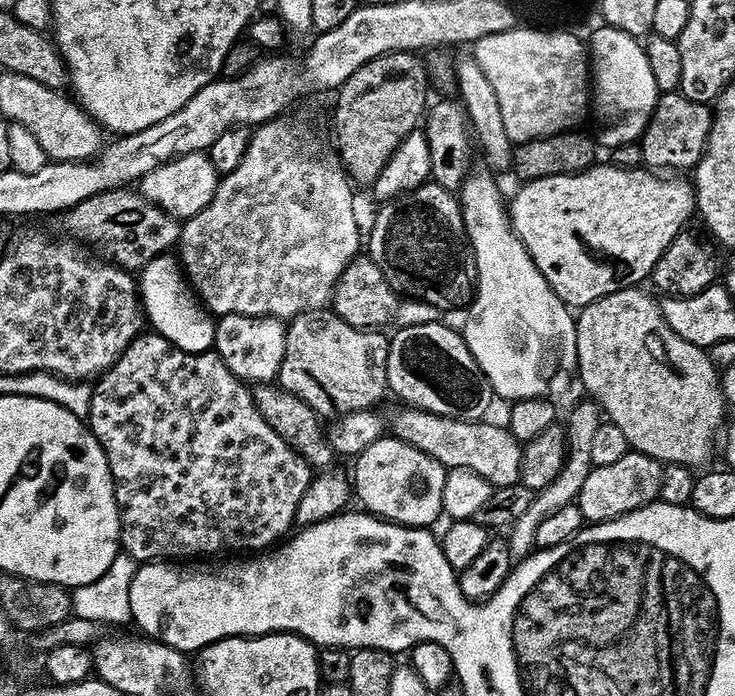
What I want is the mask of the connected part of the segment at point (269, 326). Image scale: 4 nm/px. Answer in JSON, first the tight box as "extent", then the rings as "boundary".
{"extent":[213,315,287,383],"boundary":[[[224,315],[217,319],[213,349],[240,379],[257,383],[273,381],[285,354],[287,327],[275,316]]]}

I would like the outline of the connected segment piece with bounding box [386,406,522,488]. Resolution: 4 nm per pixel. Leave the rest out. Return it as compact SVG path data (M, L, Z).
M407 406L396 407L400 408L394 409L392 417L389 415L386 420L391 435L422 450L422 454L434 458L445 469L469 468L497 488L508 487L519 481L522 444L512 436L507 427L499 428L496 424L488 424L489 422L435 416Z

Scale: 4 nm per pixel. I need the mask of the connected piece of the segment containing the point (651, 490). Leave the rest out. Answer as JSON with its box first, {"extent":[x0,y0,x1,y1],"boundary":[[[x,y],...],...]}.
{"extent":[574,450,661,524],"boundary":[[[629,450],[624,457],[618,459],[618,462],[593,467],[590,474],[586,474],[586,482],[582,482],[582,490],[574,503],[582,510],[585,521],[594,524],[644,508],[660,495],[661,467],[661,461]]]}

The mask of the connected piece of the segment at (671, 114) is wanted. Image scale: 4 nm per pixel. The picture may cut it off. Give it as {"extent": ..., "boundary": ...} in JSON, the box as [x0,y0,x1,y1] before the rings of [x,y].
{"extent":[639,91,712,170],"boundary":[[[680,91],[663,93],[657,99],[652,116],[639,138],[642,150],[643,163],[652,170],[664,170],[660,168],[688,168],[695,169],[696,163],[702,158],[704,147],[708,144],[708,135],[712,125],[712,108],[702,102],[694,102],[686,98]]]}

